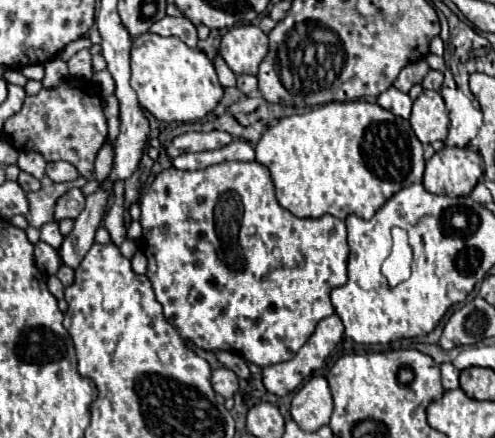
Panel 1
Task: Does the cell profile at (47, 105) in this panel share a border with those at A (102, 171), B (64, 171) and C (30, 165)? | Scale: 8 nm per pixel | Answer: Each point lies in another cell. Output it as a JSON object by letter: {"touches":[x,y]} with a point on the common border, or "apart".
{"A":{"touches":[96,157]},"B":{"touches":[68,162]},"C":{"touches":[34,150]}}

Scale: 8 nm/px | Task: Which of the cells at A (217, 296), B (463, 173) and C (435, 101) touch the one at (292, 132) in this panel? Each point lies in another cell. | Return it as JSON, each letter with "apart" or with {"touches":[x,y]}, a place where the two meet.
{"A":{"touches":[286,208]},"B":{"touches":[423,171]},"C":{"touches":[414,133]}}

